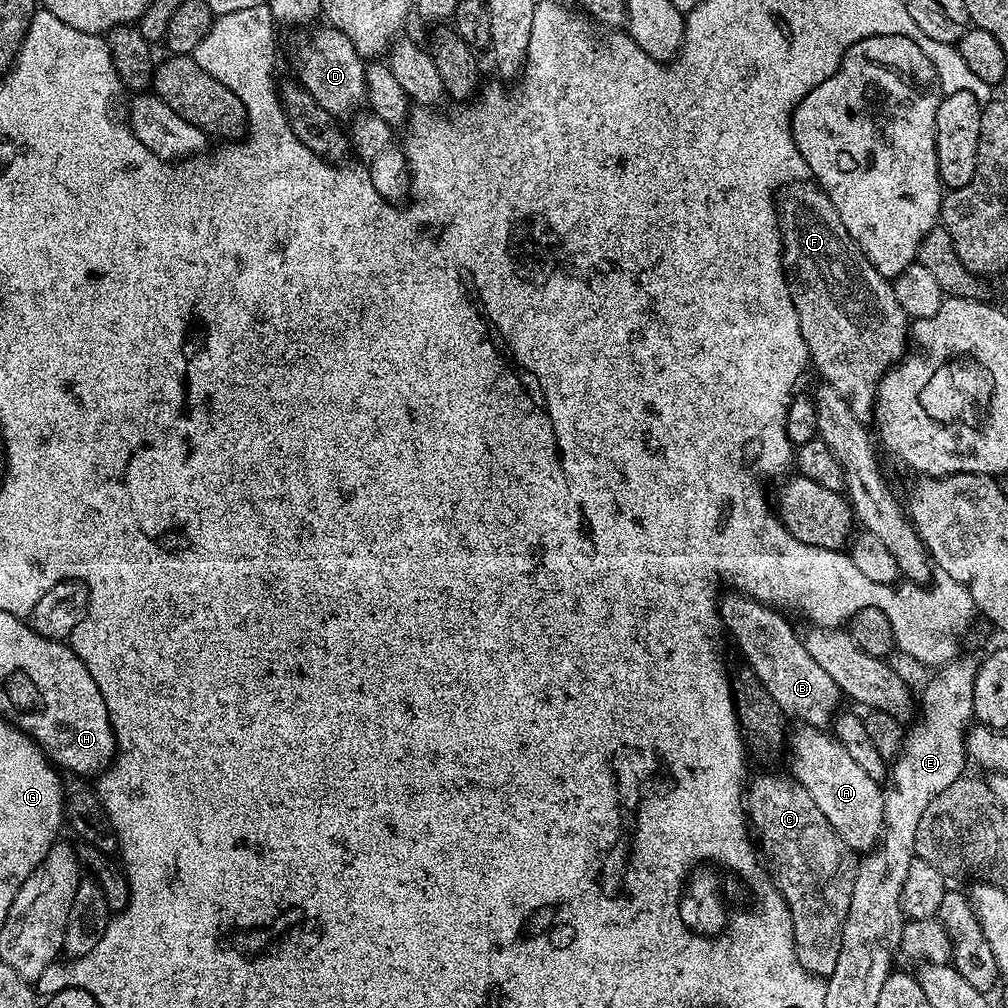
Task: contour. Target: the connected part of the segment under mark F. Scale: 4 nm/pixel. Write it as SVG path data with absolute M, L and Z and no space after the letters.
M795 180L793 184L784 185L778 193L776 212L780 215L780 234L784 237L784 277L788 283L790 298L794 302L794 310L798 310L798 326L802 326L802 338L806 338L811 367L813 369L816 367L820 371L819 379L823 383L834 386L834 390L838 390L838 394L842 394L842 398L846 398L846 406L850 406L850 410L854 410L858 419L867 421L873 415L876 406L876 391L880 380L893 366L901 363L909 351L910 318L902 310L902 306L898 306L898 298L894 294L889 277L878 274L878 270L874 270L874 266L870 266L866 254L862 254L862 250L854 242L854 238L850 238L850 234L846 234L846 226L842 226L842 218L838 218L838 210L834 210L834 202L830 202L830 198L815 183L808 180Z

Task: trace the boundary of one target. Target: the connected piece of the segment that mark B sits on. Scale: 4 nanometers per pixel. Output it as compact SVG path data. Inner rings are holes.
M731 594L723 597L718 611L723 627L728 628L730 635L736 639L742 655L748 659L747 667L760 679L760 684L778 702L785 717L792 716L801 725L827 729L837 715L842 693L840 687L806 654L803 639L788 625L787 615L777 609L761 604L759 600L751 599L743 594Z

